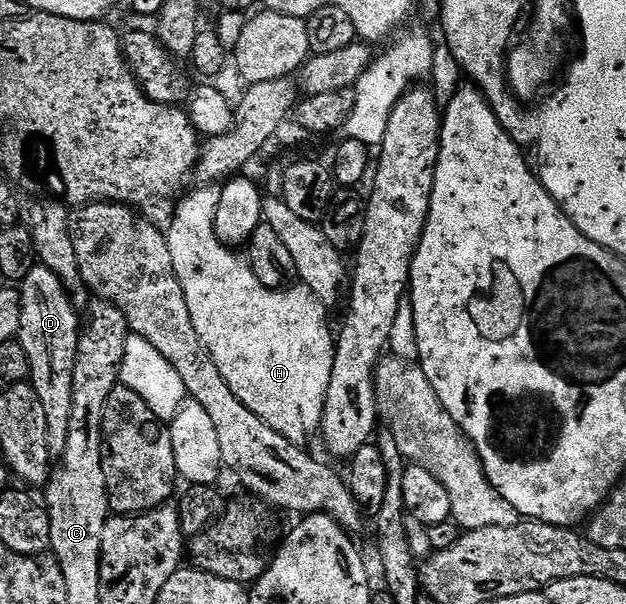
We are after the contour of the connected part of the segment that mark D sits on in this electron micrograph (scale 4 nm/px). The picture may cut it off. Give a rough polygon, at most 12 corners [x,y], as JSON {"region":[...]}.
{"region":[[43,264],[19,283],[29,375],[65,450],[83,321]]}

